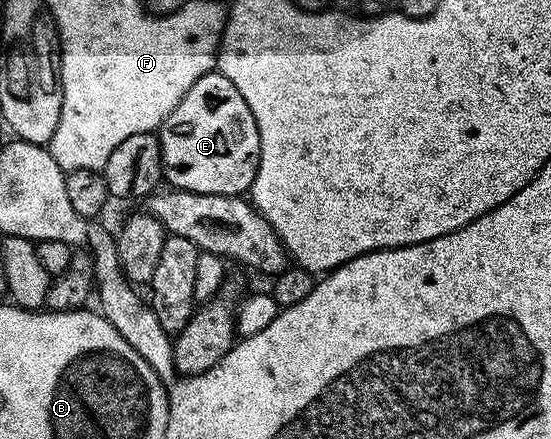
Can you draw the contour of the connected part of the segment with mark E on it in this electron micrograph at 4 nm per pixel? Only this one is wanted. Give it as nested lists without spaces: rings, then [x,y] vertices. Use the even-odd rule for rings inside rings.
[[[217,69],[209,70],[204,76],[200,76],[200,80],[196,80],[196,84],[192,84],[192,88],[188,88],[188,92],[178,101],[174,111],[158,127],[156,135],[162,156],[162,173],[165,181],[170,181],[169,185],[173,189],[187,190],[197,194],[236,194],[242,196],[249,191],[254,182],[254,177],[258,171],[258,157],[260,156],[260,132],[256,128],[256,120],[252,116],[244,96],[240,96],[240,92],[236,92],[236,84],[232,84],[232,80],[228,80],[228,76],[219,74]]]

